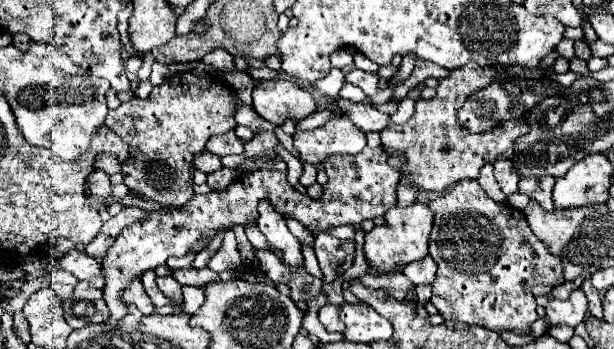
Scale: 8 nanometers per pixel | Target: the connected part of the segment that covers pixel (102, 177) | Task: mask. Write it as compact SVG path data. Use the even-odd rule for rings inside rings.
M95 170L89 176L89 194L97 196L97 198L107 198L111 194L111 184L109 184L109 174Z

